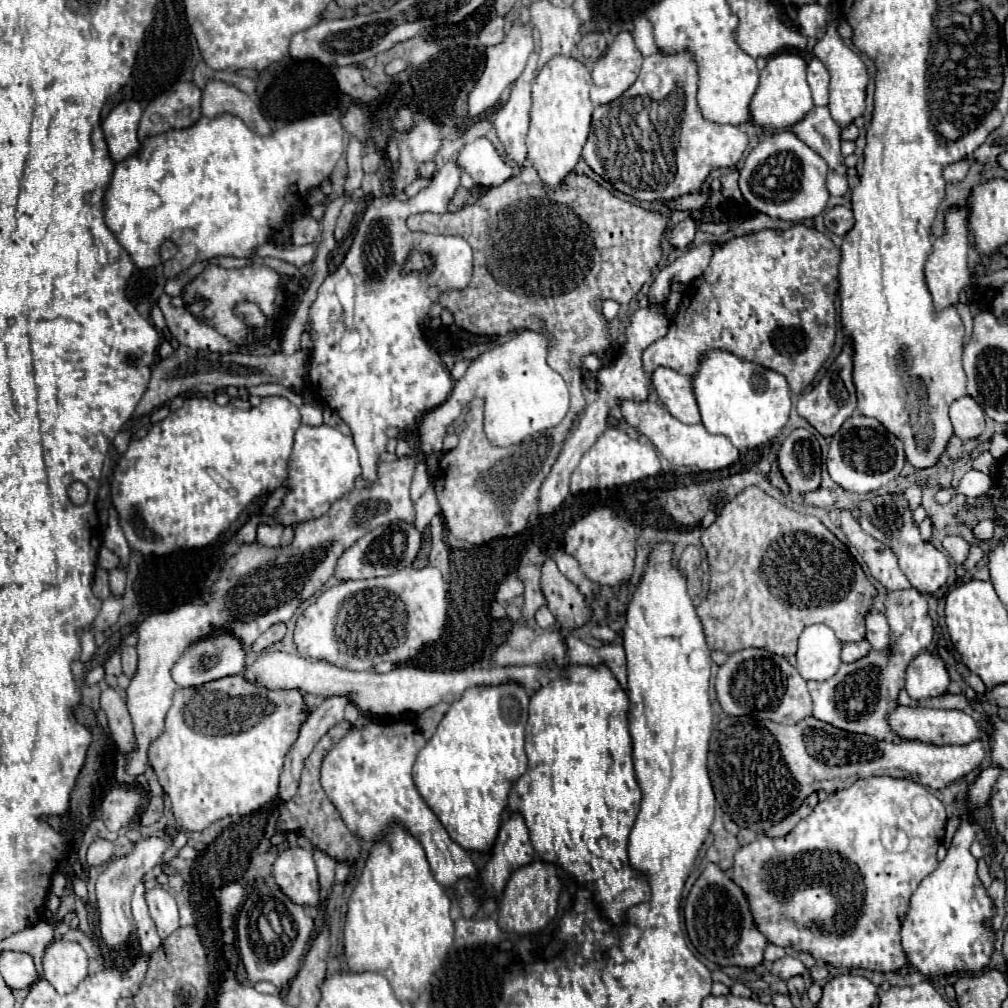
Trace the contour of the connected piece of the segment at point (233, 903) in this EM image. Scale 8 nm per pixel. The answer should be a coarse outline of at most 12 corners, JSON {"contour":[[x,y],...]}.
{"contour":[[227,884],[211,896],[219,904],[225,958],[235,938],[231,916],[245,900],[245,884]]}

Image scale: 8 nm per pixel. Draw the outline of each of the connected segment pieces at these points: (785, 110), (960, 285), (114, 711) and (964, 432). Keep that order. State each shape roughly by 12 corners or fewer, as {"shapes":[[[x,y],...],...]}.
{"shapes":[[[797,52],[767,60],[751,122],[787,128],[813,108],[807,62]],[[947,212],[925,280],[935,310],[969,284],[967,212]],[[117,688],[101,692],[111,734],[121,752],[135,748],[133,726]],[[971,396],[951,404],[951,422],[961,440],[979,438],[985,412]]]}

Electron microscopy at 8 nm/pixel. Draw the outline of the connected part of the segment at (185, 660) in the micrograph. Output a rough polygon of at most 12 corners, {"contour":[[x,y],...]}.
{"contour":[[227,630],[185,648],[177,686],[207,684],[245,670],[245,646]]}

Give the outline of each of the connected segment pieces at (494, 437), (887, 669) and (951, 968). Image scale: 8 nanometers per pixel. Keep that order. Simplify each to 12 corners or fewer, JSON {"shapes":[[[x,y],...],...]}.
{"shapes":[[[521,330],[473,360],[419,422],[421,458],[441,450],[475,396],[485,434],[513,446],[569,412],[545,364],[549,338]],[[913,588],[889,592],[889,648],[809,682],[813,716],[901,744],[905,668],[935,626]],[[959,826],[901,926],[923,976],[983,970],[995,902]]]}

